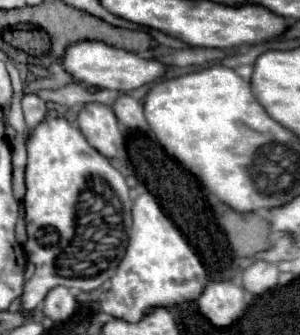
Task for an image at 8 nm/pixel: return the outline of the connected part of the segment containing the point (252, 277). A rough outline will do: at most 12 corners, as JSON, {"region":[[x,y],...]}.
{"region":[[254,261],[242,273],[244,289],[262,295],[278,285],[278,267]]}

